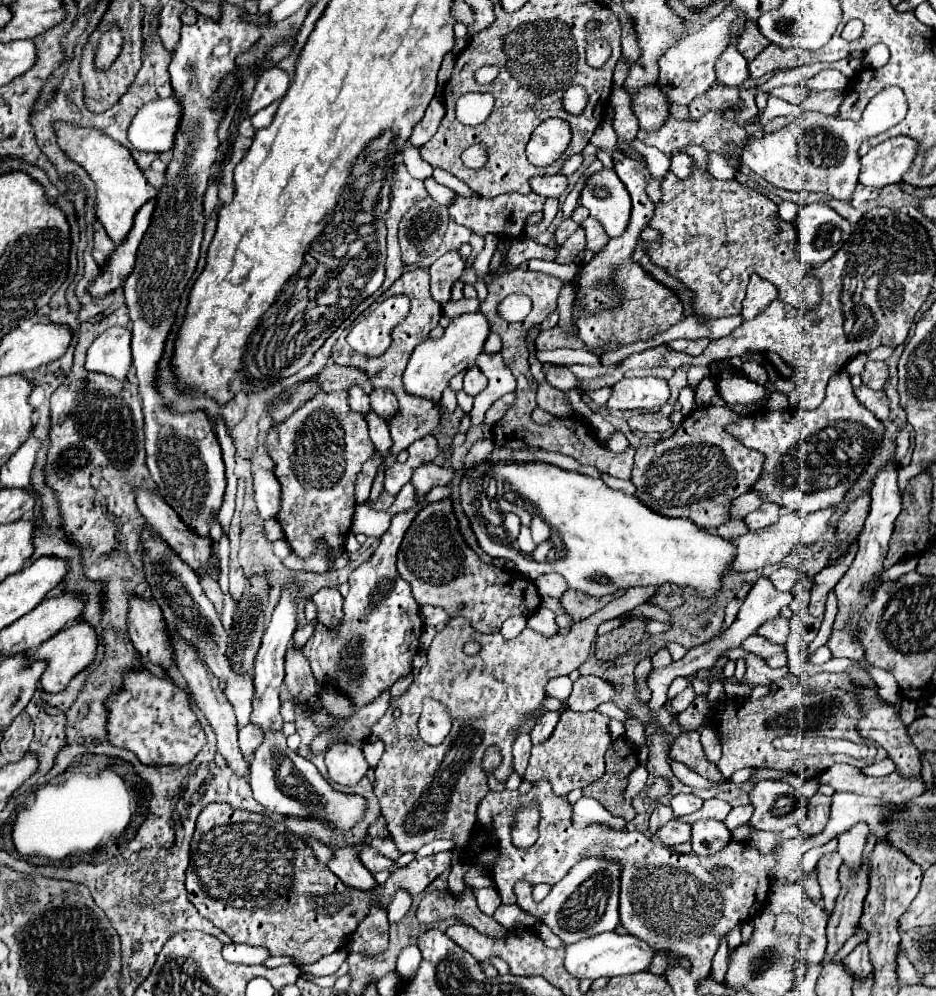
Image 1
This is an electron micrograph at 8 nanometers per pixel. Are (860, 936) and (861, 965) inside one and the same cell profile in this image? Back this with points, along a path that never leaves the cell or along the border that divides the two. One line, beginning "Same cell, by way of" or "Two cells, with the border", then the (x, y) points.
Two cells, with the border (842, 962), (843, 960), (845, 960), (847, 956), (849, 956), (849, 954), (851, 954), (851, 952), (853, 952), (853, 950), (859, 944), (866, 943)

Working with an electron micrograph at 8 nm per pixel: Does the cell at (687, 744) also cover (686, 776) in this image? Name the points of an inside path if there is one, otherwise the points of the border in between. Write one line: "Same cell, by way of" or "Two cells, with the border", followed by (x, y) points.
Two cells, with the border (670, 759), (675, 759), (677, 762), (685, 764), (689, 767), (689, 770), (693, 770), (699, 776), (709, 780), (723, 781), (724, 779)

